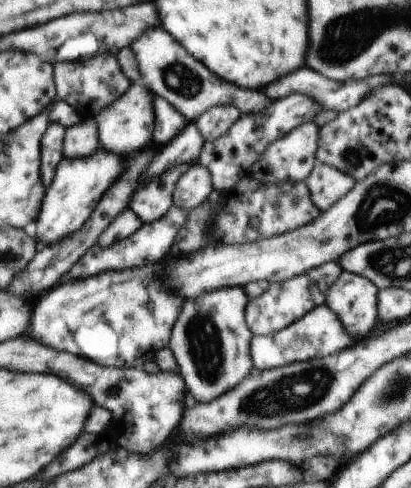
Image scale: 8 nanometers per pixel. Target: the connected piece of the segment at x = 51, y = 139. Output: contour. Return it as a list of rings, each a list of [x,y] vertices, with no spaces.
[[[50,124],[49,130],[45,132],[42,139],[41,148],[41,176],[45,187],[53,182],[57,165],[63,156],[63,142],[65,136],[65,126],[61,124]]]

